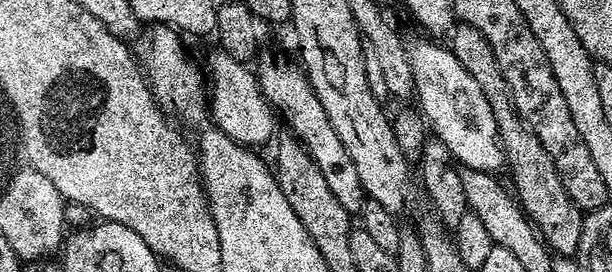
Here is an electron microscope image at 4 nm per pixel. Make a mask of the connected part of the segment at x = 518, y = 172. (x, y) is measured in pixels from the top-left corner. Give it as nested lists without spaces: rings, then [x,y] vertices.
[[[455,22],[448,32],[448,46],[456,61],[460,61],[460,65],[464,65],[468,73],[472,73],[472,78],[475,79],[476,85],[480,85],[484,97],[488,97],[492,117],[496,119],[498,140],[502,143],[502,152],[506,155],[505,166],[508,171],[510,167],[509,182],[512,184],[518,206],[526,212],[526,218],[534,224],[542,242],[555,256],[577,256],[584,212],[574,204],[572,197],[568,197],[568,189],[564,189],[564,181],[556,169],[554,158],[548,153],[548,149],[544,149],[540,137],[536,137],[536,133],[532,133],[518,116],[518,110],[514,108],[510,96],[508,81],[504,81],[504,73],[500,73],[496,53],[492,53],[492,45],[488,45],[488,37],[484,37],[480,29],[472,29],[472,25]]]

